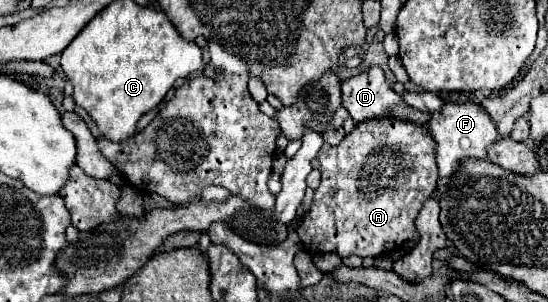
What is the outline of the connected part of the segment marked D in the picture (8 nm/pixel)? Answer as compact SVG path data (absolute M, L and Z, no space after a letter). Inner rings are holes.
M378 65L342 81L342 107L352 115L354 123L382 119L382 113L396 103L406 105L386 83Z

